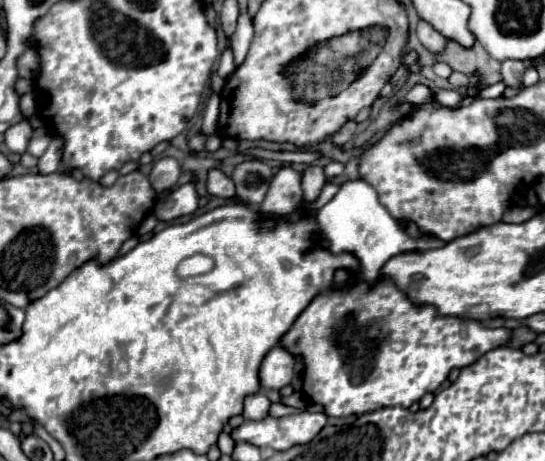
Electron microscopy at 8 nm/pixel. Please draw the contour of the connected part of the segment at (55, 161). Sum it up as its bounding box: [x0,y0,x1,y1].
[38,135,62,175]

